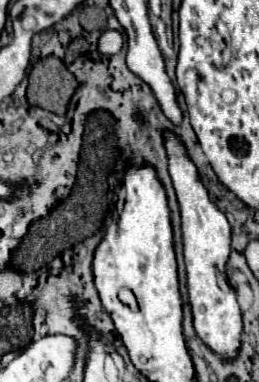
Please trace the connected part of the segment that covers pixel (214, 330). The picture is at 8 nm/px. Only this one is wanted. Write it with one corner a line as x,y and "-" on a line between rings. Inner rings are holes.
166,134
168,168
174,182
174,190
182,212
182,238
184,238
184,262
188,272
188,298
194,316
194,328
198,338
224,360
234,360
238,356
240,334
242,334
242,314
236,300
234,288
228,284
226,262
230,254
230,224
226,216
210,202
208,190
198,180
196,166
188,160
184,146
174,134

